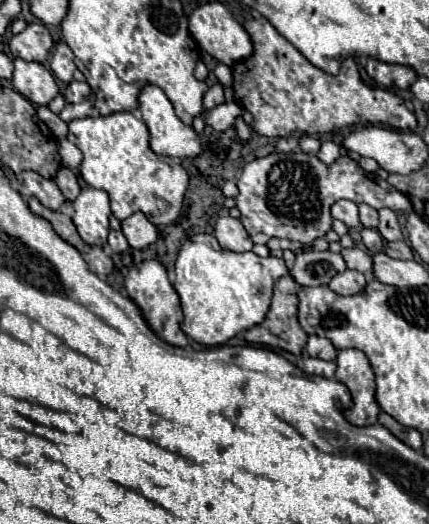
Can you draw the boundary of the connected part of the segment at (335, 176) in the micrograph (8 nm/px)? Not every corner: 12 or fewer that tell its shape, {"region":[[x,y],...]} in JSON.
{"region":[[311,153],[247,163],[235,201],[249,235],[311,245],[339,199],[403,193],[359,163]]}

